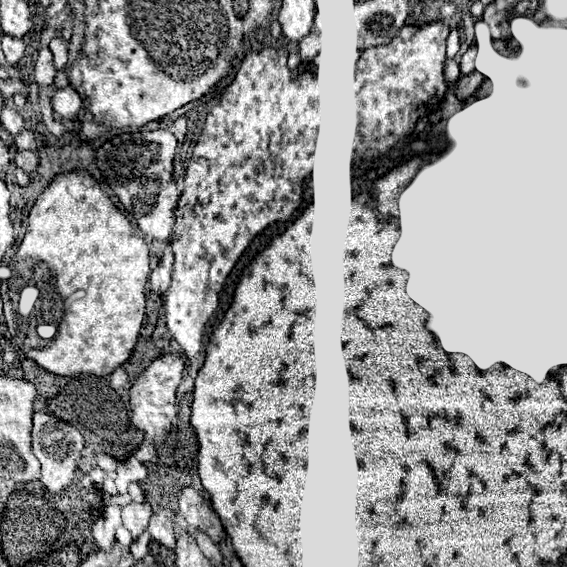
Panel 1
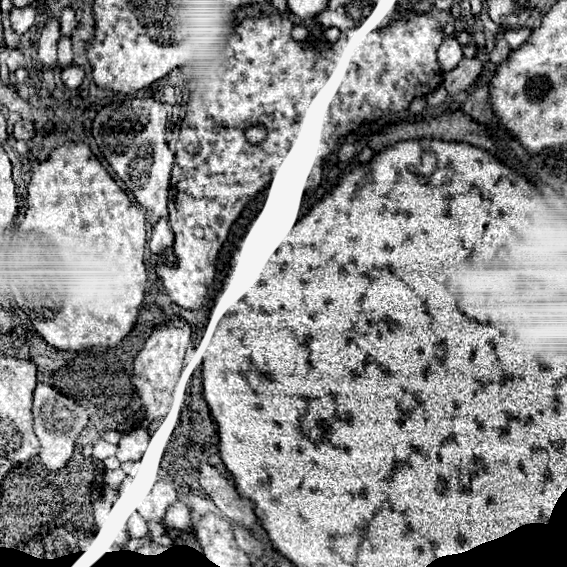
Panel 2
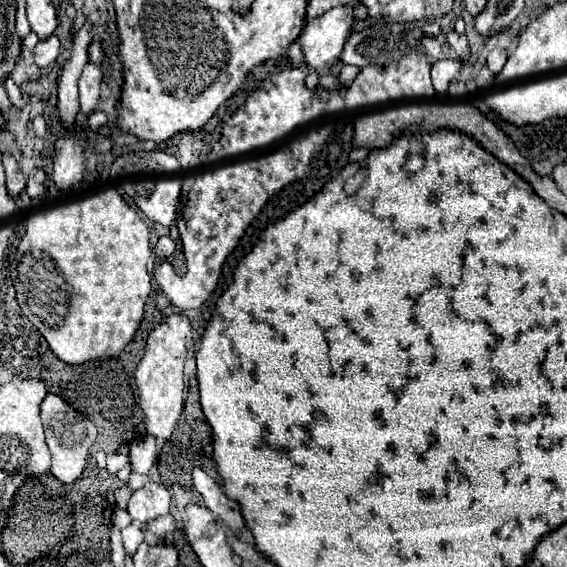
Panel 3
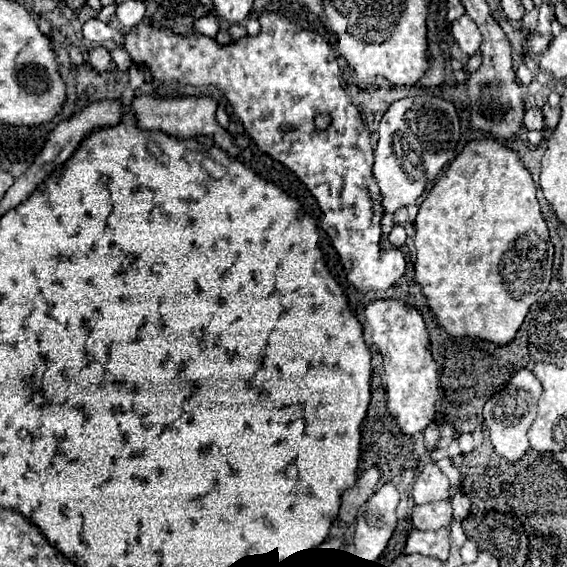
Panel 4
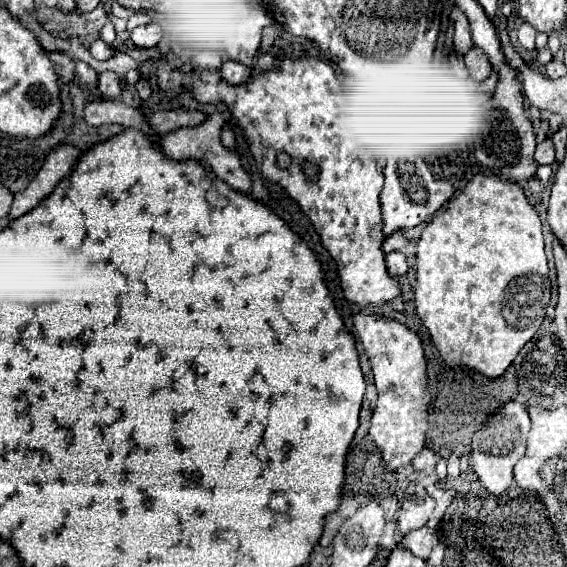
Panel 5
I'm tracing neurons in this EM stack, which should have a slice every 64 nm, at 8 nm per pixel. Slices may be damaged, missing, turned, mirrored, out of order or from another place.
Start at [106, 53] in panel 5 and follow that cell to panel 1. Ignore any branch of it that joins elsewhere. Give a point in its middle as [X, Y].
[451, 68]

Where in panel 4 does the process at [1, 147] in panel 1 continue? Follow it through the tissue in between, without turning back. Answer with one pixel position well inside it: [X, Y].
[551, 109]

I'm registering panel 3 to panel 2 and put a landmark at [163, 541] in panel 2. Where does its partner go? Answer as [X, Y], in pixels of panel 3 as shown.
[156, 543]

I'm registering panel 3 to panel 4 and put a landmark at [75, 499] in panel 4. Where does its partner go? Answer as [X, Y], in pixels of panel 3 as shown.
[504, 513]

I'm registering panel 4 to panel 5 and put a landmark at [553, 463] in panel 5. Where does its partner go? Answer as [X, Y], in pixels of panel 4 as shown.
[566, 426]

